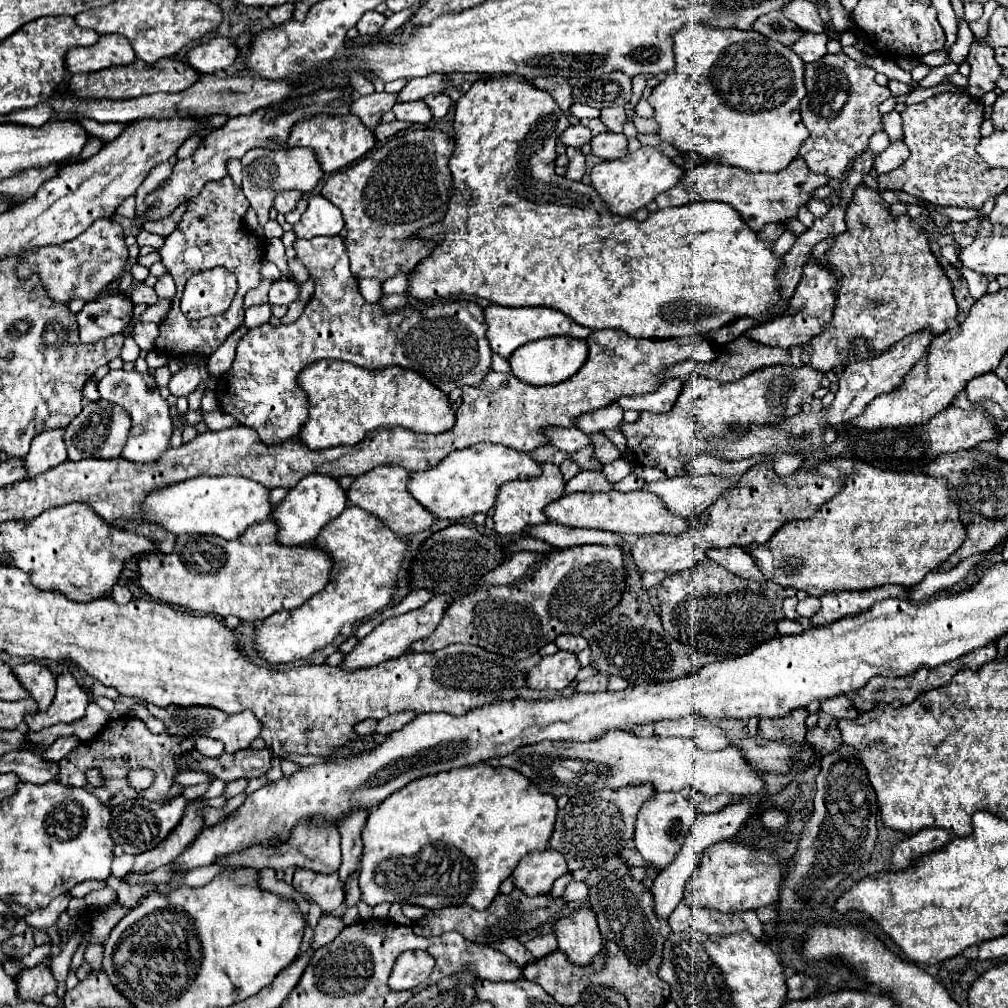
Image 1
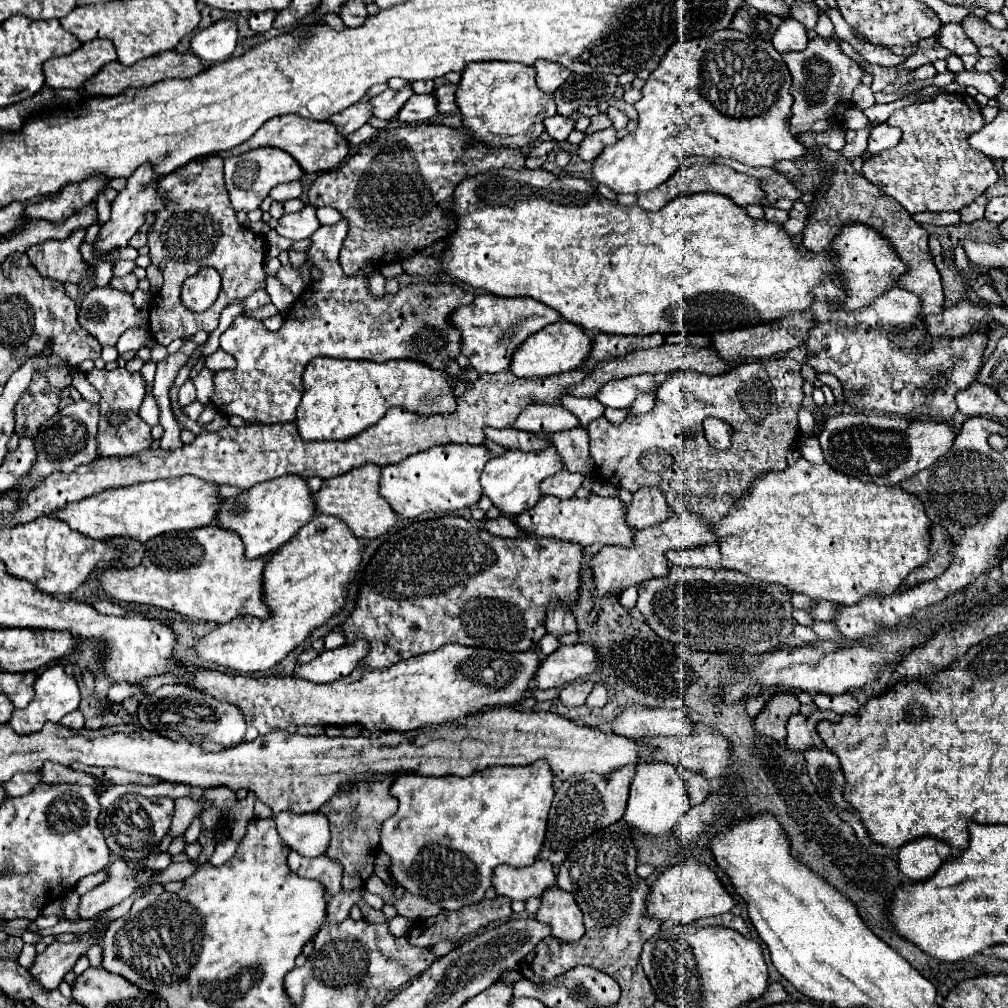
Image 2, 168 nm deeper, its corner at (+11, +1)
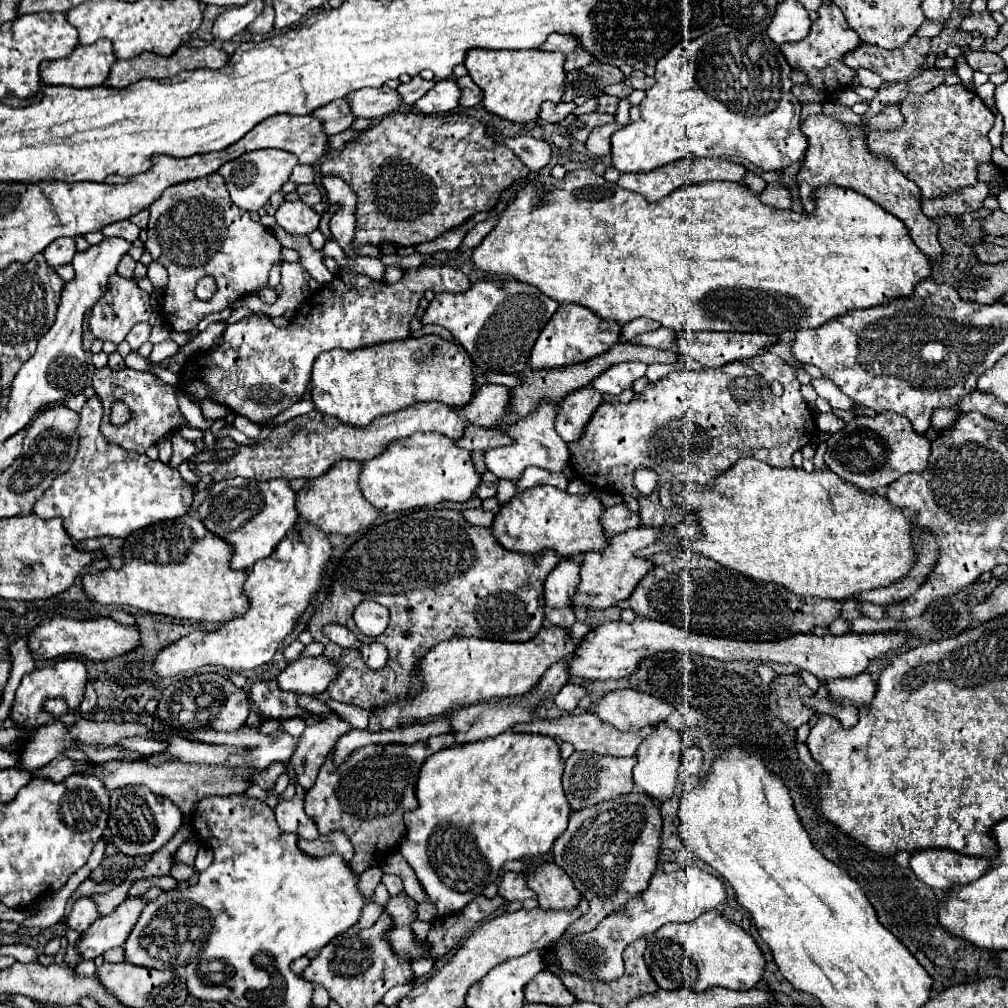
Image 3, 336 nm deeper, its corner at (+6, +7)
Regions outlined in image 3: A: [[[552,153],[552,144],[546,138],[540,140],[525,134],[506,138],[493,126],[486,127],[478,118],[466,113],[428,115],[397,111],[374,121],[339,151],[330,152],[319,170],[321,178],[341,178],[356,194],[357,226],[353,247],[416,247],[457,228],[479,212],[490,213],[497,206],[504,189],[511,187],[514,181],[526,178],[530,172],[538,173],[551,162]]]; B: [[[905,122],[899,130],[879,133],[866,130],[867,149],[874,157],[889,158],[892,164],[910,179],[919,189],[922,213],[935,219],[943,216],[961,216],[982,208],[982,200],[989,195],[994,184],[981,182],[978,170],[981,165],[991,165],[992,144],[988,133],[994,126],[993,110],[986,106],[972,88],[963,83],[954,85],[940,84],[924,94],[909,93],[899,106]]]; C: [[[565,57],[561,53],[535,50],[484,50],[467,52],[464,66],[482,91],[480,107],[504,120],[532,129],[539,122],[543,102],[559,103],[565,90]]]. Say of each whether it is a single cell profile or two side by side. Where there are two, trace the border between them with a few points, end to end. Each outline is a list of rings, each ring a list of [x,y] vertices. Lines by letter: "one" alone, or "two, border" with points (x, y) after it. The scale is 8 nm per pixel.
A: two, border (487, 127), (487, 132), (507, 145), (531, 171)
B: two, border (978, 180), (974, 185), (967, 185), (953, 193), (921, 201)
C: one

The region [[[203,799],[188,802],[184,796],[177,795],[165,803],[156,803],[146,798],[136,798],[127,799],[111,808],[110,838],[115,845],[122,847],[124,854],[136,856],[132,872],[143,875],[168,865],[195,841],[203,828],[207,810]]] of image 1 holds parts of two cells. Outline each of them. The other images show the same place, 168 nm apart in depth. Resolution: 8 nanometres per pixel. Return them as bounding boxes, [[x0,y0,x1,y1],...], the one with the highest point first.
[[110,795,189,855],[132,798,207,875]]

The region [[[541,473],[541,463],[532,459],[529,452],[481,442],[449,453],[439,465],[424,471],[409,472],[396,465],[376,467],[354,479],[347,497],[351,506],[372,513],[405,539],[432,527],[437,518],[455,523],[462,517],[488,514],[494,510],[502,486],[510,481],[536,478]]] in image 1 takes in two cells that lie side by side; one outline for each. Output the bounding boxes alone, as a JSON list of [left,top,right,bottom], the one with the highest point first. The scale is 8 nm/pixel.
[[407,442,541,523],[347,465,436,539]]

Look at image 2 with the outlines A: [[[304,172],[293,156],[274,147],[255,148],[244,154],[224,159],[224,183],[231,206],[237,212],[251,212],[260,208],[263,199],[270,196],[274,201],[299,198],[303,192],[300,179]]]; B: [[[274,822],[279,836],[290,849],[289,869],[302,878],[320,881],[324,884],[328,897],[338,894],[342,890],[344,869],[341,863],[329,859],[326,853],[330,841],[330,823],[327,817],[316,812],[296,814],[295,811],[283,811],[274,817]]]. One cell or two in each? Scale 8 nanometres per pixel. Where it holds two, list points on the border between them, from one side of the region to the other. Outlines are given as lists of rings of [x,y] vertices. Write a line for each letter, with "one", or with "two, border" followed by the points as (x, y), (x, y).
A: two, border (299, 180), (279, 183), (269, 194)
B: two, border (290, 850), (298, 851), (305, 856), (316, 856), (322, 852), (325, 853)

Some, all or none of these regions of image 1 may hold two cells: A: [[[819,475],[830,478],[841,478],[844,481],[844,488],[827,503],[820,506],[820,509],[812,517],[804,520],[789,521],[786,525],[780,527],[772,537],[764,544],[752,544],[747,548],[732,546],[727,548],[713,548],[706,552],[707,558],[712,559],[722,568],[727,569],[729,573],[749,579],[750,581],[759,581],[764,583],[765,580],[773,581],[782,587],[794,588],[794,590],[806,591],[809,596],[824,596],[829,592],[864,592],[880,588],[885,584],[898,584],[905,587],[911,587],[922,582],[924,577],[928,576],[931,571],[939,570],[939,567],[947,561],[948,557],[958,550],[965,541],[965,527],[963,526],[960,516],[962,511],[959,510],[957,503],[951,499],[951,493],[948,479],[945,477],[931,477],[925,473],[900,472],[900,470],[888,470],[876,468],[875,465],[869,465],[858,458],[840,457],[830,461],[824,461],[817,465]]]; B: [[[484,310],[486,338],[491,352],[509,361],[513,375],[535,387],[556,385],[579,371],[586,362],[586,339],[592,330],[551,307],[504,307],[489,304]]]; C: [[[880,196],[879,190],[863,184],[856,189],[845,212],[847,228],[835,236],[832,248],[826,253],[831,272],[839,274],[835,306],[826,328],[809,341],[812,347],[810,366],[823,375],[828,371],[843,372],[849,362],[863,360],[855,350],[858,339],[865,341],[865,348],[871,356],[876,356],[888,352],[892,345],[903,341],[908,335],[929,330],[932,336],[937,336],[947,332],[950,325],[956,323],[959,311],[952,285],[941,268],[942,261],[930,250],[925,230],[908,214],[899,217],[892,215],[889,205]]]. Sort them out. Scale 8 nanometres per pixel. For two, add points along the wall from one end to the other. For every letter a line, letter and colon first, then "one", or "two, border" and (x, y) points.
A: two, border (747, 548), (746, 550), (765, 579)
B: two, border (585, 340), (572, 336), (543, 337), (527, 342), (517, 348), (508, 359)
C: one

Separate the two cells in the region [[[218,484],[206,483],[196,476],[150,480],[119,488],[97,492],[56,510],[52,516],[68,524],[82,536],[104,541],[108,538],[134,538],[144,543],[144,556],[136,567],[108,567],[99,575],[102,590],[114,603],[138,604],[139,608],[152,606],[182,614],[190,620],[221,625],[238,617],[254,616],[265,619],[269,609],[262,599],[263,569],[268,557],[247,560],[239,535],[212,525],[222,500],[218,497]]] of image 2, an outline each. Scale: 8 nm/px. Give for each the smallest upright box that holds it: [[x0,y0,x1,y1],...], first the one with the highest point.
[[52,475,222,542],[99,525,270,625]]

